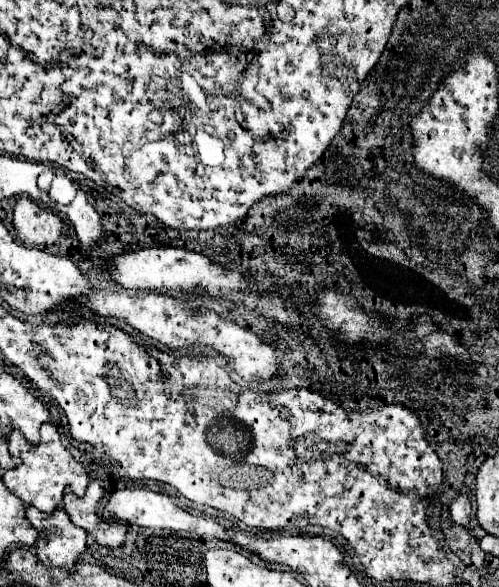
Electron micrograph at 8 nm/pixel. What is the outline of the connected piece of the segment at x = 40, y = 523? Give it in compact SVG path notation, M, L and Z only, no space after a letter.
M28 506L26 518L40 532L36 540L36 556L46 566L60 566L72 570L76 558L86 548L86 530L72 524L68 514L60 508L52 516Z

